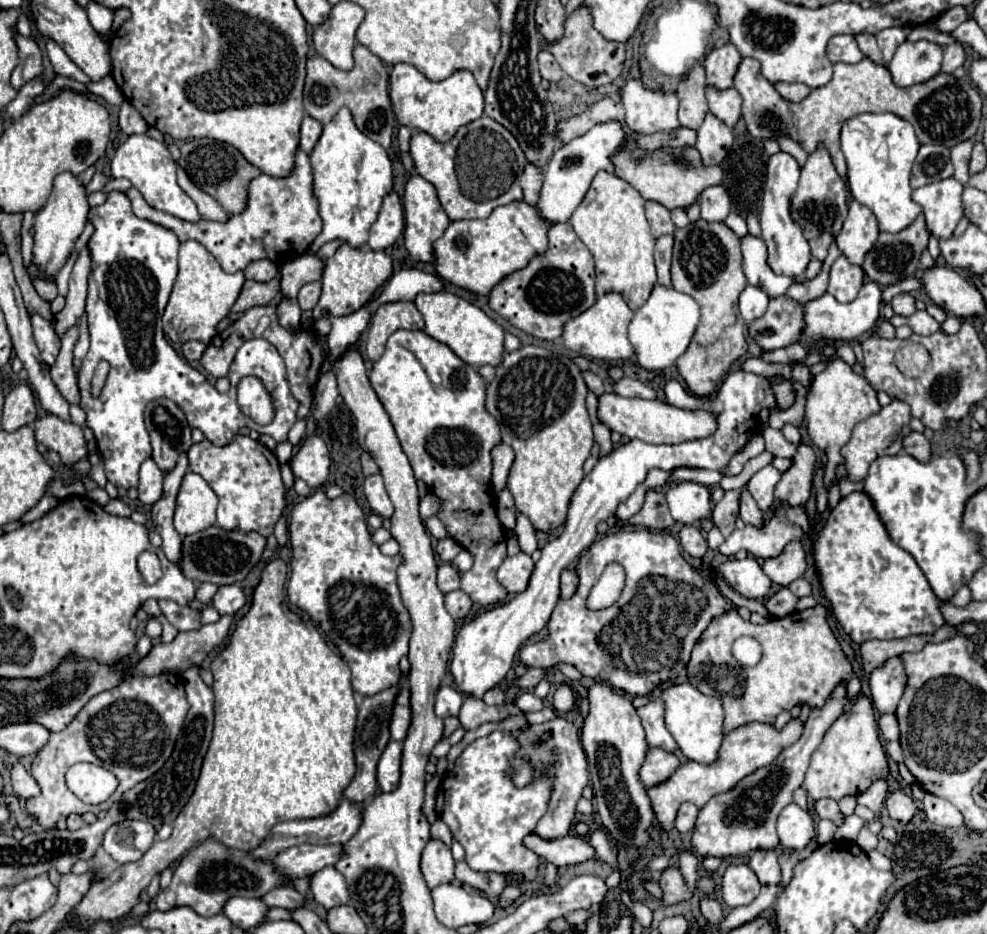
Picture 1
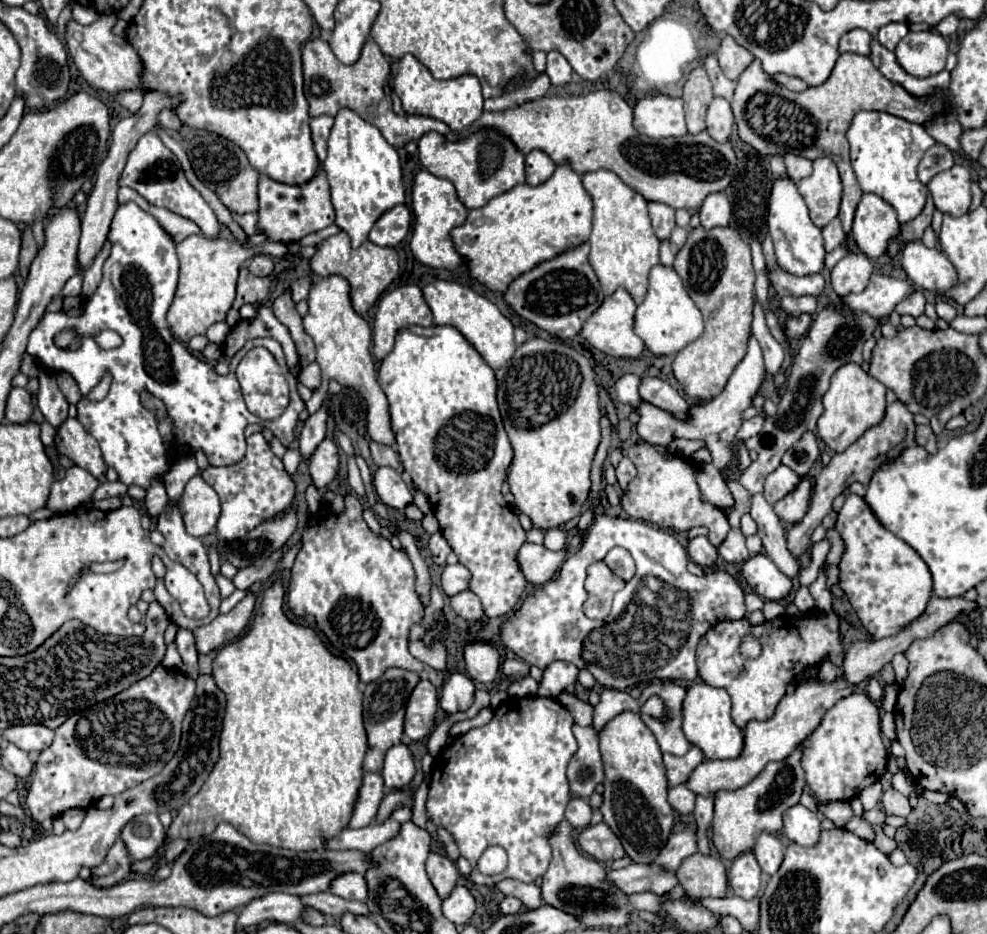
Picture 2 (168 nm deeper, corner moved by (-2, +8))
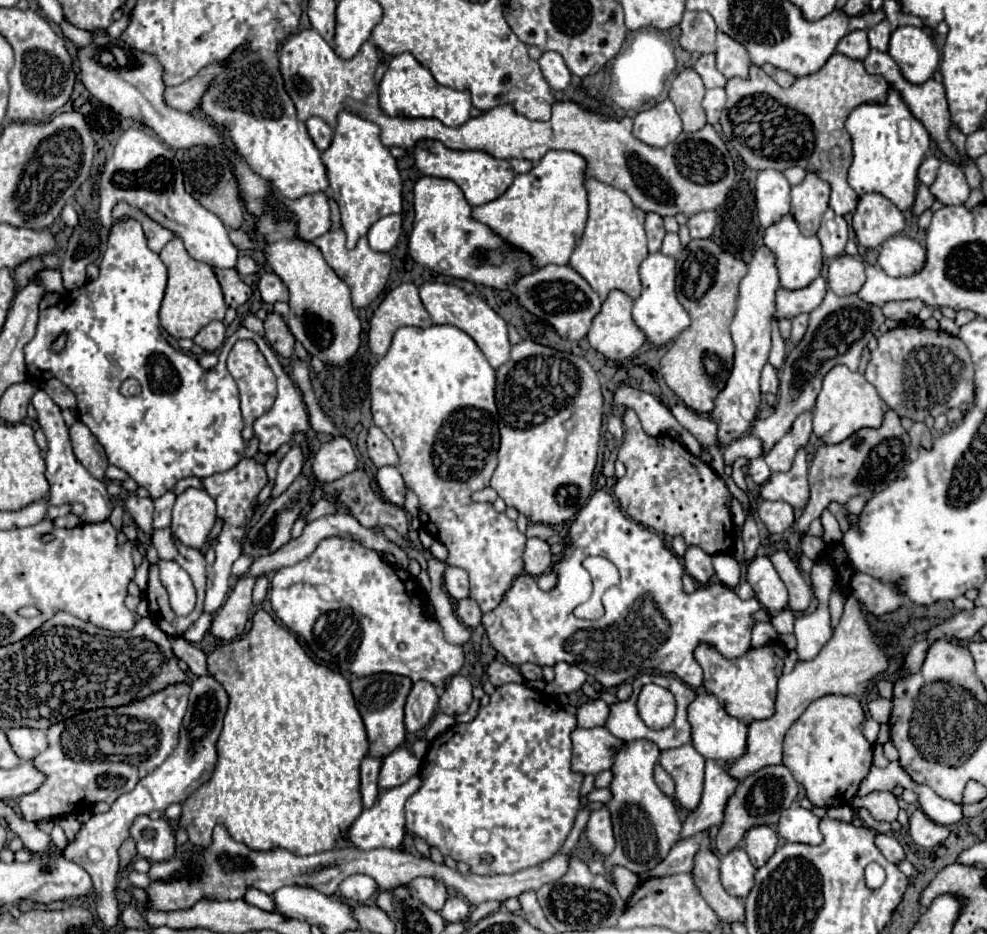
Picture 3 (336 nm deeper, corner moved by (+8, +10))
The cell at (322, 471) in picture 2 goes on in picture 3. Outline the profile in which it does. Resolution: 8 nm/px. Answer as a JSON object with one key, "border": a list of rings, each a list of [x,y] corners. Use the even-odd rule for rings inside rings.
{"border":[[[345,436],[325,442],[313,456],[313,474],[319,482],[333,482],[353,470],[357,470],[357,456]]]}

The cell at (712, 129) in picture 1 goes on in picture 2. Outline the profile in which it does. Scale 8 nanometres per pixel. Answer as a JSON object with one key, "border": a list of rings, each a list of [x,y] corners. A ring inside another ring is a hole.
{"border":[[[713,98],[713,102],[707,108],[705,124],[707,124],[707,132],[711,134],[711,138],[715,138],[717,142],[729,140],[735,120],[733,120],[731,106],[725,98]]]}

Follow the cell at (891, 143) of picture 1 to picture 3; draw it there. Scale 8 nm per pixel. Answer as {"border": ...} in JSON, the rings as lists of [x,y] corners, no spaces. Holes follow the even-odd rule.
{"border":[[[889,88],[883,104],[857,106],[845,124],[853,138],[853,164],[849,170],[849,184],[863,196],[877,192],[887,196],[899,210],[907,210],[915,202],[917,168],[929,150],[929,132],[909,112],[907,104],[895,88]]]}

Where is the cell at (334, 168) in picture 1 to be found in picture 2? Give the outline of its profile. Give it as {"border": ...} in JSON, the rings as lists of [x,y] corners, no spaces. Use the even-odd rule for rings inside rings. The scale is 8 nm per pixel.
{"border":[[[349,108],[339,110],[339,114],[335,116],[335,124],[333,124],[329,140],[327,140],[327,158],[323,162],[323,168],[327,172],[327,180],[331,186],[331,202],[335,208],[335,226],[339,226],[343,232],[349,234],[353,248],[359,248],[367,240],[371,226],[383,212],[387,212],[395,204],[405,202],[405,192],[403,192],[405,188],[403,188],[403,176],[401,176],[401,164],[399,164],[397,150],[381,136],[381,132],[373,124],[365,122],[359,114],[355,114]]]}

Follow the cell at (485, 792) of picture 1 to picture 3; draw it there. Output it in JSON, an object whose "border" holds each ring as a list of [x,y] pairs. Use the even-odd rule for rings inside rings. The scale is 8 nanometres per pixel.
{"border":[[[501,684],[495,688],[495,692],[491,694],[491,700],[487,706],[483,706],[477,714],[475,720],[471,720],[469,724],[455,724],[453,728],[449,728],[447,732],[443,732],[441,736],[437,736],[431,744],[429,750],[423,758],[421,764],[421,780],[423,786],[407,800],[405,804],[405,812],[407,812],[407,830],[413,832],[415,838],[421,838],[429,844],[429,848],[437,848],[443,856],[451,856],[457,862],[467,862],[471,866],[473,874],[483,874],[483,876],[495,876],[495,874],[513,874],[531,866],[537,866],[545,860],[549,860],[565,842],[565,838],[569,836],[573,824],[575,824],[575,816],[581,808],[581,784],[583,784],[583,774],[575,772],[571,768],[571,732],[577,728],[577,718],[569,712],[565,712],[561,708],[561,704],[541,692],[541,690],[533,690],[527,684]],[[489,852],[493,854],[493,864],[485,864],[481,862],[481,854]]]}

